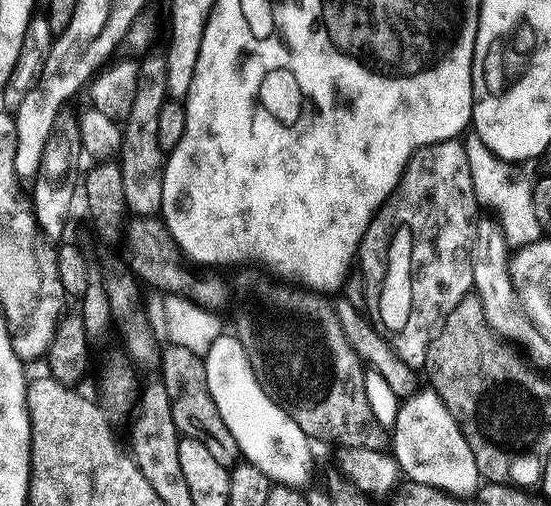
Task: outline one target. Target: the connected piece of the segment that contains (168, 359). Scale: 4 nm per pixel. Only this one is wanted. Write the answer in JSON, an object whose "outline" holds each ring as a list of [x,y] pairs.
{"outline":[[[169,344],[162,353],[163,384],[168,387],[176,385],[176,393],[172,397],[172,418],[176,424],[176,432],[185,437],[199,437],[201,441],[211,445],[214,459],[226,466],[233,466],[241,460],[240,450],[236,447],[234,435],[226,425],[211,389],[206,381],[206,367],[201,354],[186,351],[186,347]]]}

